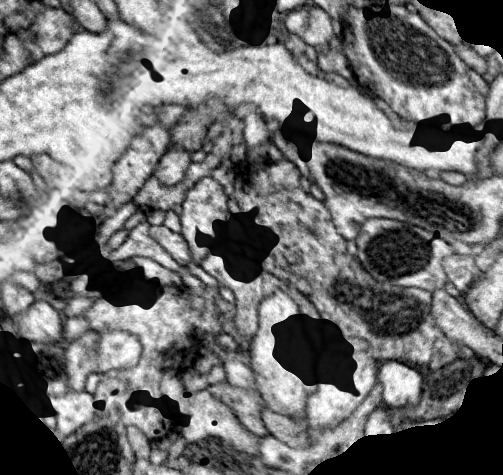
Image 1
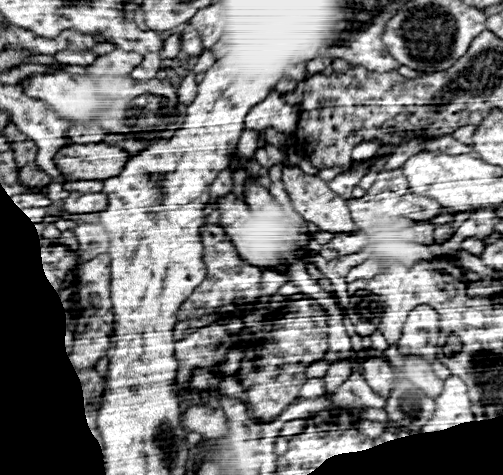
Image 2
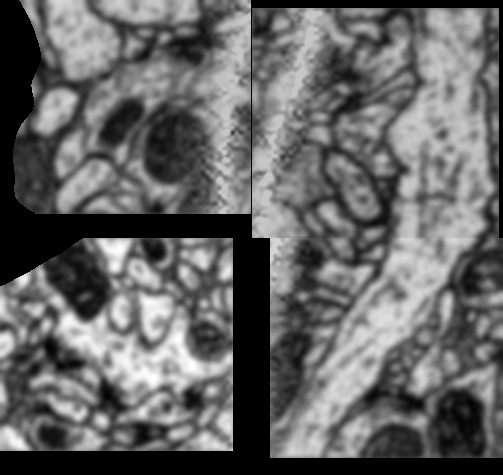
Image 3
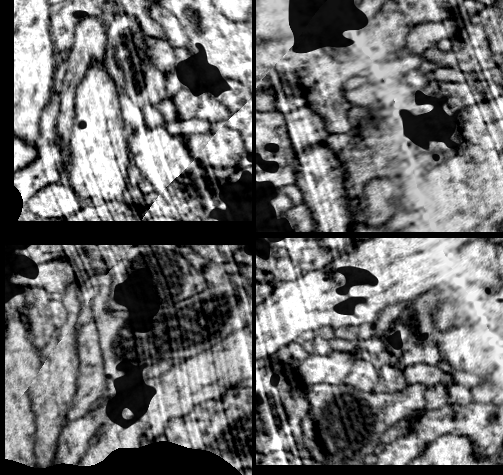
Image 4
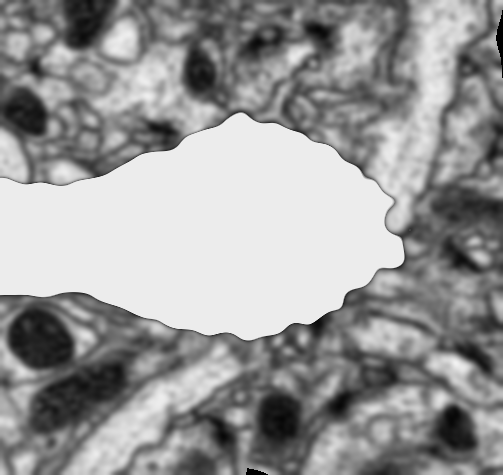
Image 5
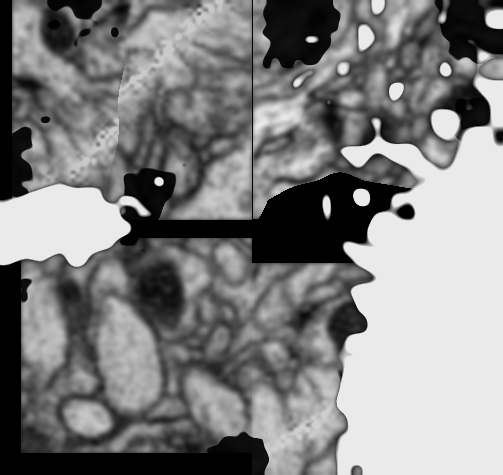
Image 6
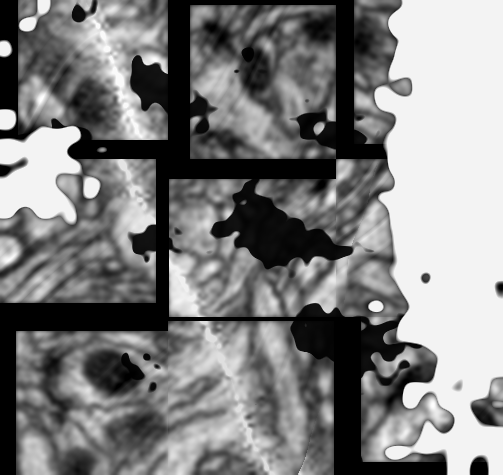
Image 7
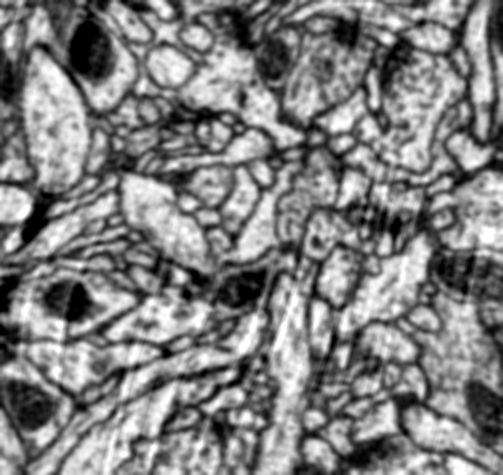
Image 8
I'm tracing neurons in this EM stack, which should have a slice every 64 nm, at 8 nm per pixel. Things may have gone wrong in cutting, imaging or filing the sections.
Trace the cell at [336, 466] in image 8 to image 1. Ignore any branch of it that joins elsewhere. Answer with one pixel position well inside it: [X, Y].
[296, 22]

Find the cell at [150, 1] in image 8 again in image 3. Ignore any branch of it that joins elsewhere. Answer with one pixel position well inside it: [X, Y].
[49, 322]

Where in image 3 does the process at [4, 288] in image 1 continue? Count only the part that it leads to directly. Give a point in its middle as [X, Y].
[203, 258]

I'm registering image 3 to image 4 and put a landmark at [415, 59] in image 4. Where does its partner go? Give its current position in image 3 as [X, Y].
[314, 106]

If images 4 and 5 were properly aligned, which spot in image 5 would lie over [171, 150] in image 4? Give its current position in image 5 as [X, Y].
[77, 170]

